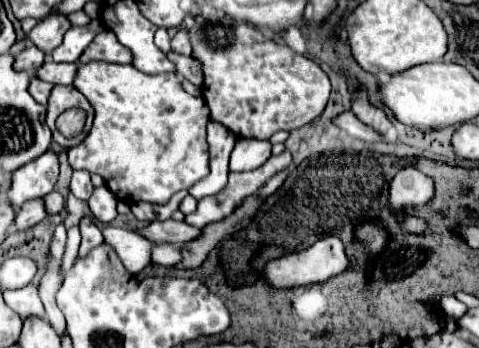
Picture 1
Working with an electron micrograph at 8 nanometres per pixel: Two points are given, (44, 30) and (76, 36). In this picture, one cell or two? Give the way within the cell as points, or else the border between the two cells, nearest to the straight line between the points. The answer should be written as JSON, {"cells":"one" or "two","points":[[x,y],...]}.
{"cells":"two","points":[[50,57],[52,55],[52,52],[57,47],[59,47],[59,45],[63,42],[65,33],[72,27]]}

